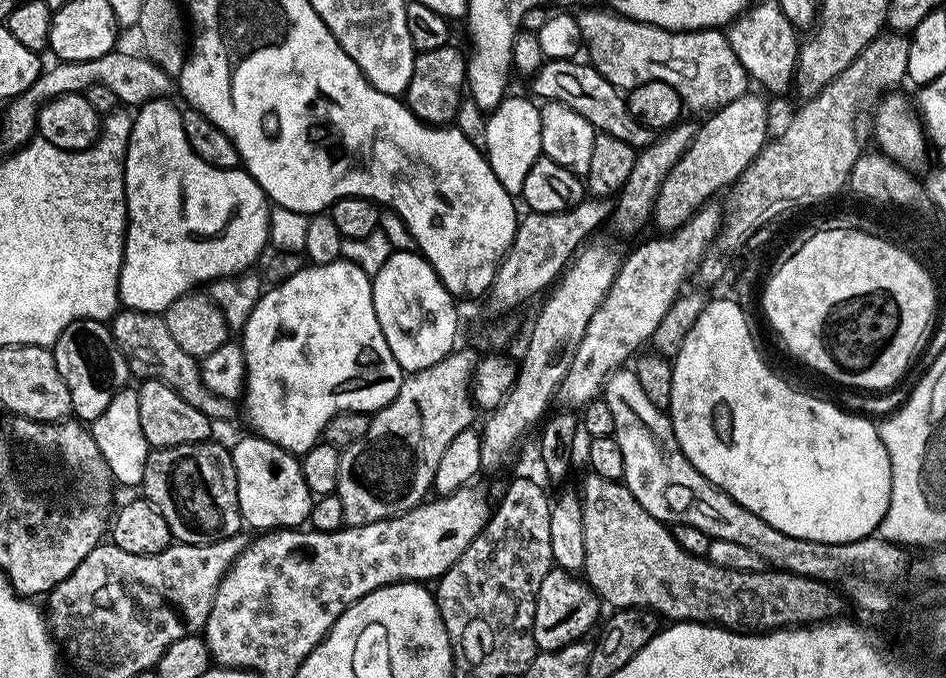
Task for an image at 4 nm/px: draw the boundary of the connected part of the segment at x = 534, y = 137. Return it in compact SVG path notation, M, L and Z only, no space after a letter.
M509 95L487 113L486 146L482 149L490 170L494 170L494 178L498 178L504 189L513 194L523 193L526 174L530 174L530 166L534 166L536 159L542 155L540 104L525 96Z

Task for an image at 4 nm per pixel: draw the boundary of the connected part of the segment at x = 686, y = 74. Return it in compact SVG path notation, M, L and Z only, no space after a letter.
M603 6L588 8L576 16L580 27L580 39L583 51L588 51L587 59L593 68L606 78L614 87L621 90L631 90L646 82L661 80L674 90L678 90L683 107L693 108L700 112L703 108L715 110L723 104L734 102L734 98L745 95L749 91L750 77L747 70L738 62L738 54L730 46L727 35L714 28L701 28L699 32L671 32L668 28L659 28L653 24L640 24L629 16L622 16Z

